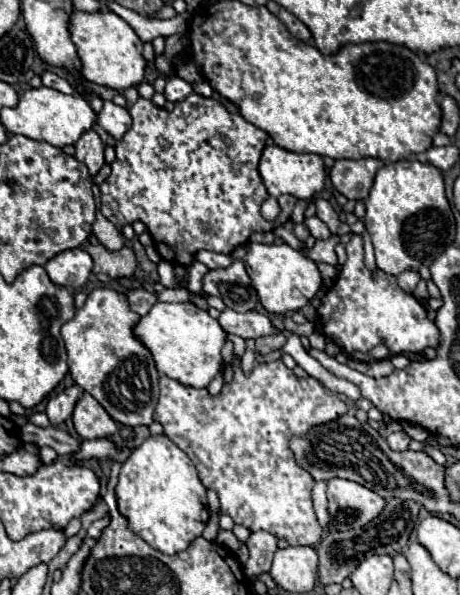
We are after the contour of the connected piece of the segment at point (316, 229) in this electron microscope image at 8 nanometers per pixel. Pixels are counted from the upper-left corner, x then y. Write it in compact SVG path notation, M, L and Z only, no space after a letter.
M309 217L309 219L305 219L305 223L307 223L307 227L315 239L329 239L331 237L329 227L319 217Z

